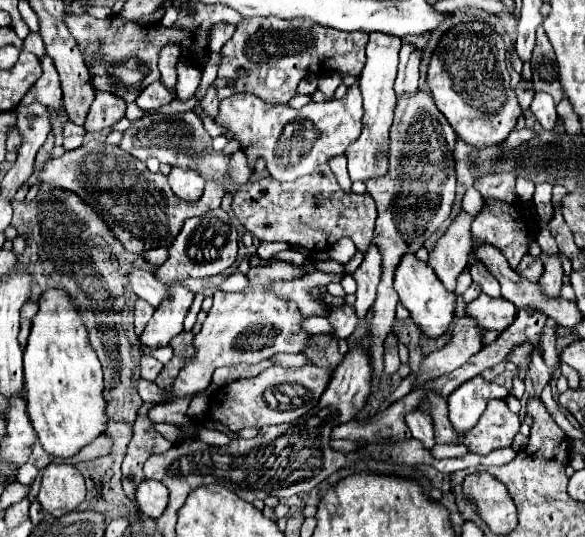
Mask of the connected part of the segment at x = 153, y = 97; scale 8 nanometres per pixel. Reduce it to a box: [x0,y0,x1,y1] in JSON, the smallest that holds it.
[135,82,173,112]

